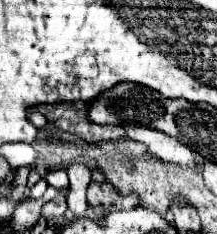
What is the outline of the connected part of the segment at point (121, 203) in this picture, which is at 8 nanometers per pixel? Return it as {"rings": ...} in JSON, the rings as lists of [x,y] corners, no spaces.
{"rings":[[[92,181],[90,183],[90,187],[88,187],[88,205],[100,217],[104,217],[108,211],[124,211],[124,209],[138,209],[138,207],[142,207],[140,199],[136,199],[136,195],[132,195],[132,193],[120,197],[120,193],[116,193],[116,187],[110,181]]]}

